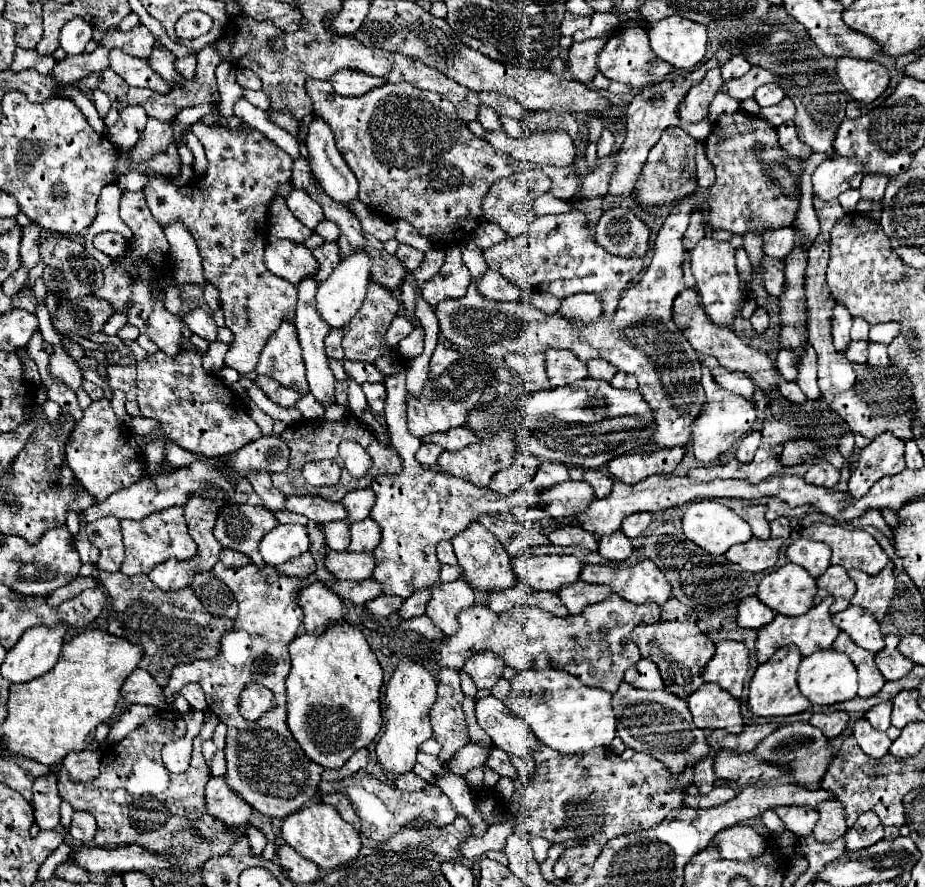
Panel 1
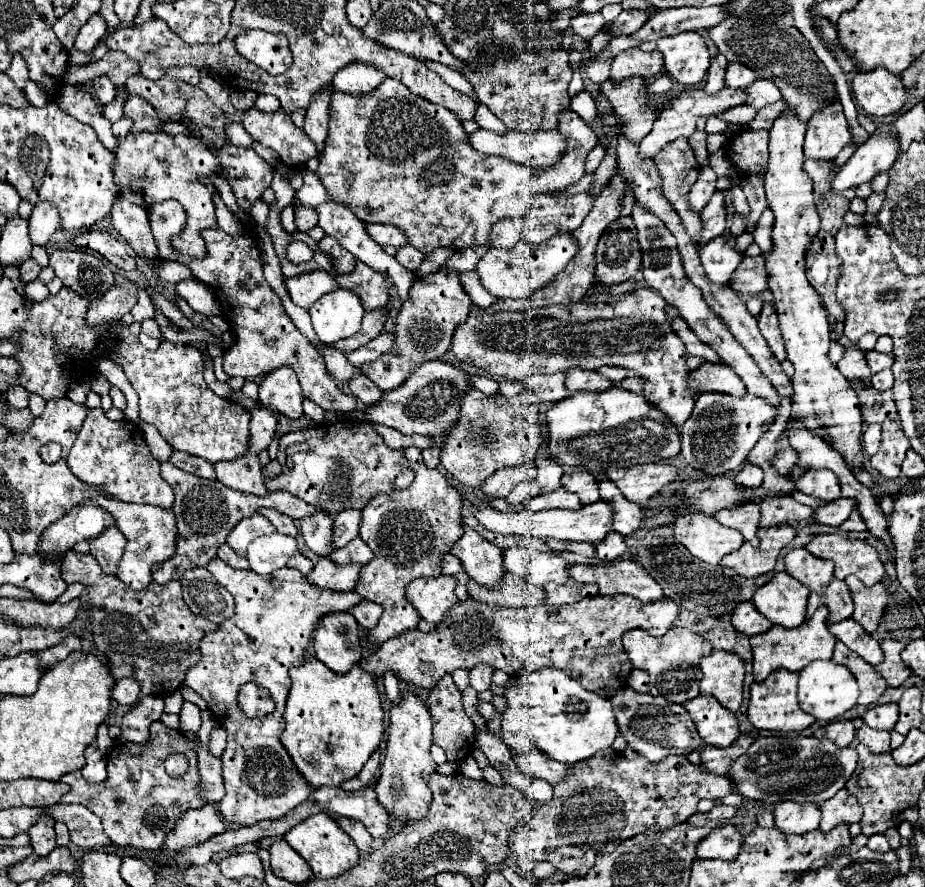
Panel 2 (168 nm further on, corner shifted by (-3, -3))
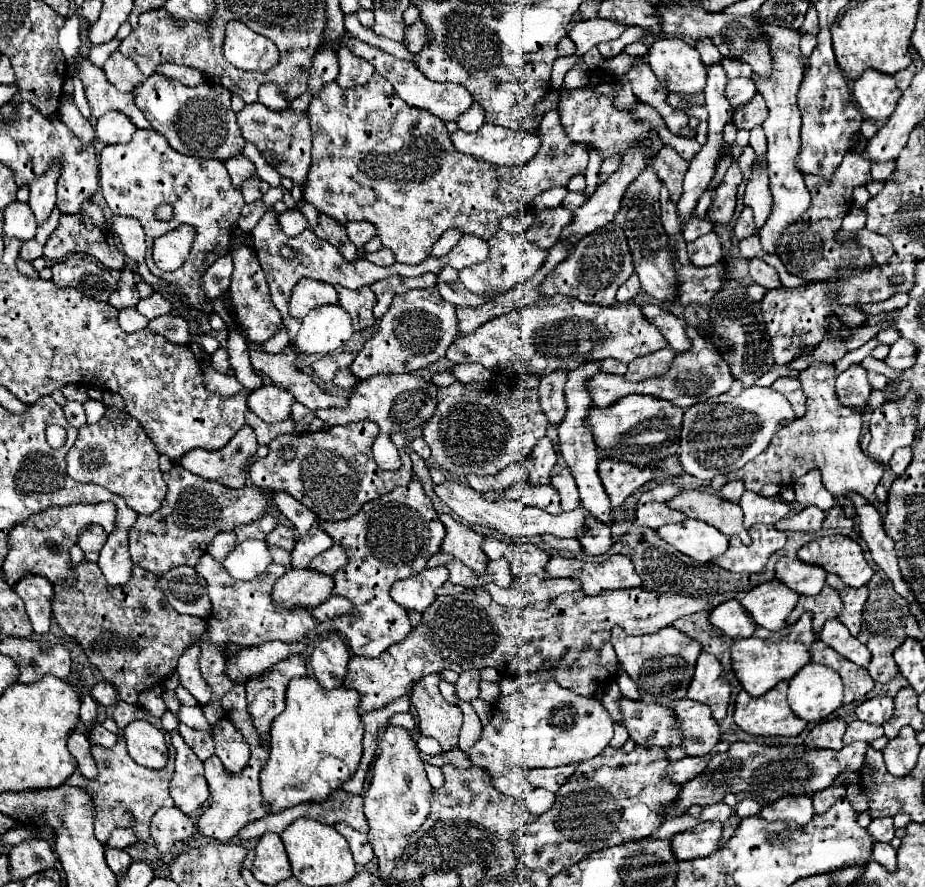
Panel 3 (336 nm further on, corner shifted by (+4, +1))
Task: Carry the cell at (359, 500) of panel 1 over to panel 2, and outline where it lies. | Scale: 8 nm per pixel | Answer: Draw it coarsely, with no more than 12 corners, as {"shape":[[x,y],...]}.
{"shape":[[344,509],[334,517],[334,547],[350,543],[362,511]]}

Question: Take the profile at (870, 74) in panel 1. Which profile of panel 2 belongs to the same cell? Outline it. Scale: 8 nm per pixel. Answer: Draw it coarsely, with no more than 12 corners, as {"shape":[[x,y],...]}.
{"shape":[[878,67],[856,73],[856,103],[868,115],[902,109],[898,75]]}

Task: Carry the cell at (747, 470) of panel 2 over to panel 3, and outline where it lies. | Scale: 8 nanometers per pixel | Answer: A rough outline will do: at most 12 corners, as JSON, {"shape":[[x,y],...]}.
{"shape":[[731,481],[721,489],[725,501],[739,503],[745,485]]}

